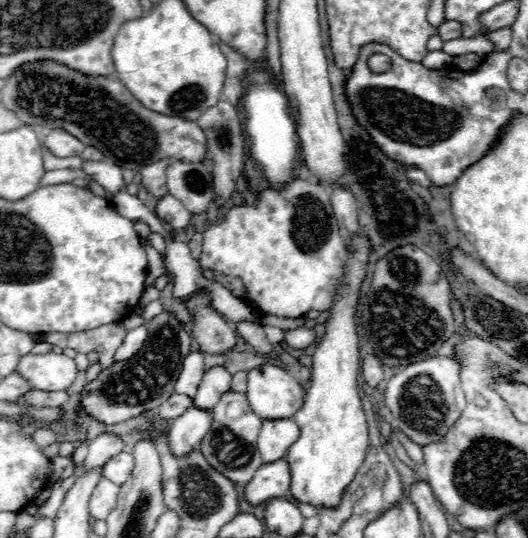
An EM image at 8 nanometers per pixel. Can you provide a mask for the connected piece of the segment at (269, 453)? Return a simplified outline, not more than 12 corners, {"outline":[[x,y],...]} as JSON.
{"outline":[[292,419],[264,421],[258,449],[264,463],[282,459],[300,429]]}

